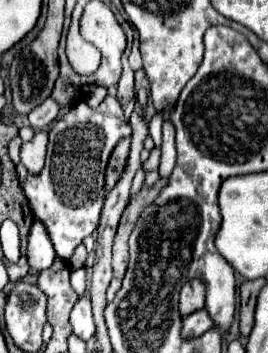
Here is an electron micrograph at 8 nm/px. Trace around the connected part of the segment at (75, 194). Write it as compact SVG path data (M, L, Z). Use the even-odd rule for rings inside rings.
M108 96L98 108L90 108L86 102L78 102L74 104L62 118L58 118L52 128L50 128L50 140L48 140L48 154L46 154L46 164L38 174L28 174L22 190L28 198L28 204L34 212L34 216L38 220L44 222L46 232L52 240L52 246L56 250L56 254L64 260L68 260L74 252L74 248L78 244L82 244L82 240L86 236L90 236L98 224L100 224L100 210L104 206L104 174L106 174L106 166L108 166L108 158L112 154L112 150L116 148L116 144L122 138L130 136L130 124L128 118L124 116L120 102L112 96Z

